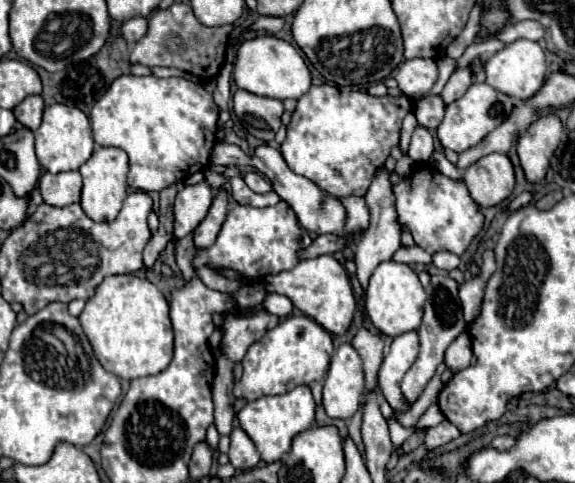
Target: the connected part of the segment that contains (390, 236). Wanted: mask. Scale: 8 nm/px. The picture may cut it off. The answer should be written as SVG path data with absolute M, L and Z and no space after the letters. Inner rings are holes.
M381 166L375 170L375 176L373 176L373 182L365 194L365 200L369 204L369 210L371 210L371 226L369 230L363 234L363 238L359 238L355 242L355 264L357 264L357 278L361 282L363 288L367 288L367 282L369 282L369 276L373 274L373 270L385 262L385 260L391 260L393 252L401 246L399 238L401 238L401 226L395 222L397 220L397 214L395 214L395 204L393 204L393 192L391 192L391 180L389 180L391 172Z

